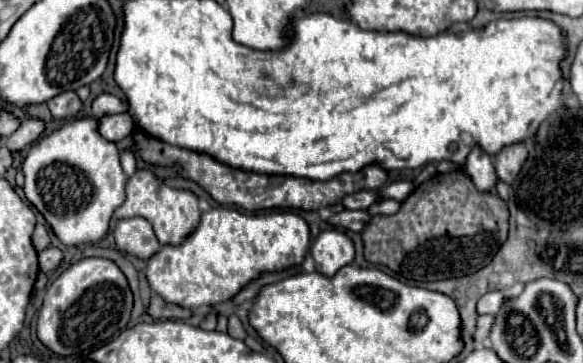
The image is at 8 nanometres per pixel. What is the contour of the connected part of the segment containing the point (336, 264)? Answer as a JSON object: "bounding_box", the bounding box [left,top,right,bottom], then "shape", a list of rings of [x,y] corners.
{"bounding_box":[311,230,355,276],"shape":[[[325,230],[319,234],[311,248],[315,270],[323,276],[335,276],[343,264],[351,264],[355,258],[353,242],[341,230]]]}

